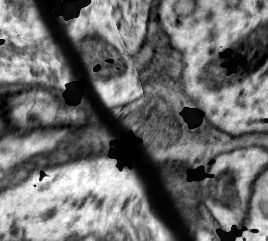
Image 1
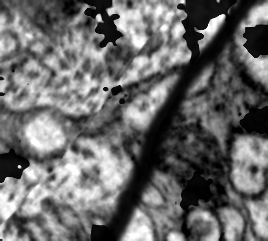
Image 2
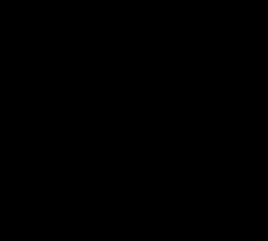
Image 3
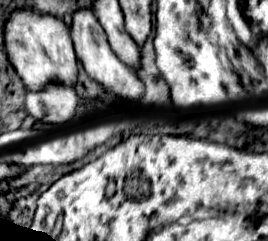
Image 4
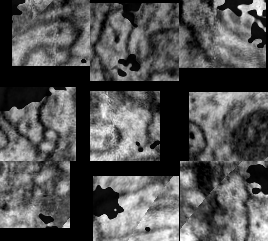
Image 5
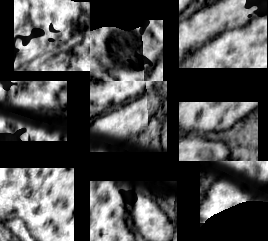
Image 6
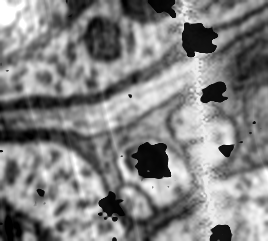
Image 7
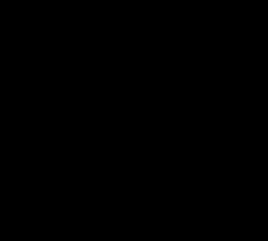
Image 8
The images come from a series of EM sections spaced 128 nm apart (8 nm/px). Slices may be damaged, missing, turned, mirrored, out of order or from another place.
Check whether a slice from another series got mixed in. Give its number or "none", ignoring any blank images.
5

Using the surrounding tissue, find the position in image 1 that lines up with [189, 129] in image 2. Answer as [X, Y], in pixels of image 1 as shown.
[160, 143]

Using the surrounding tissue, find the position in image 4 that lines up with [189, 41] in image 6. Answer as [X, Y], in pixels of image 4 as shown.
[58, 154]

